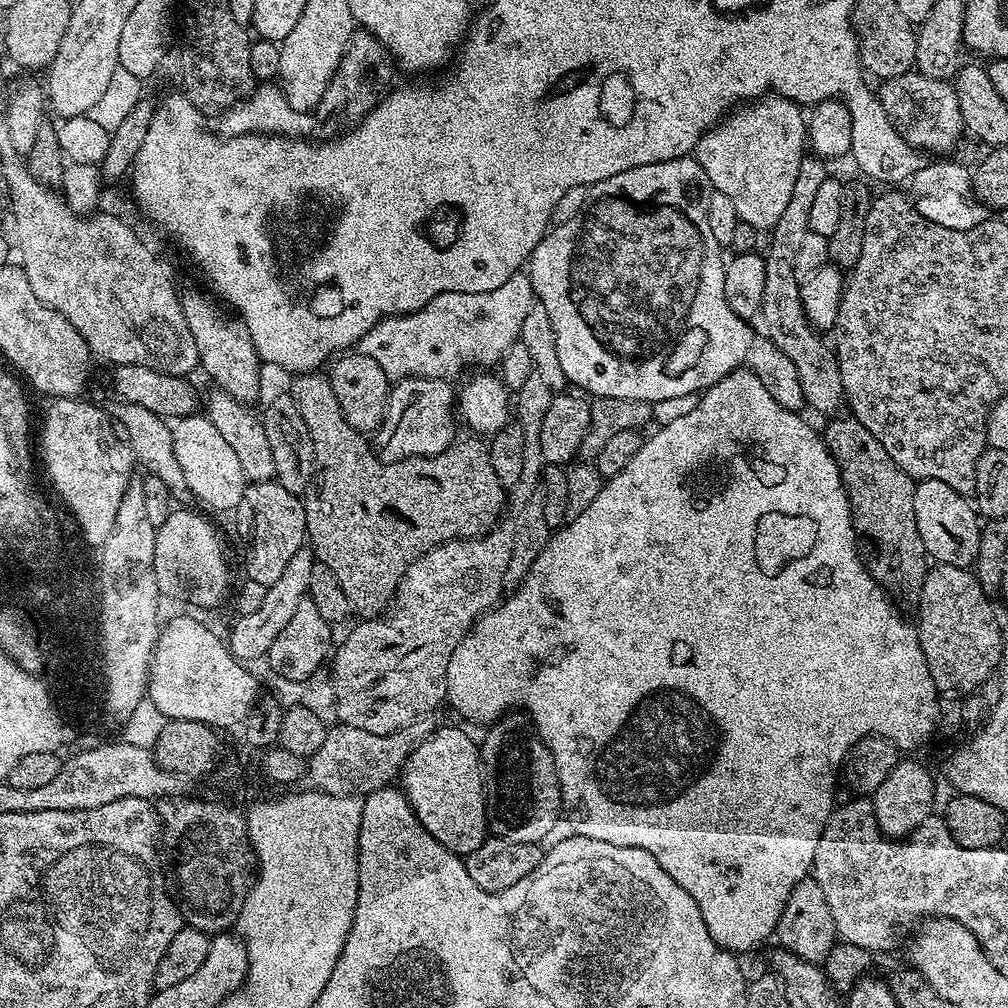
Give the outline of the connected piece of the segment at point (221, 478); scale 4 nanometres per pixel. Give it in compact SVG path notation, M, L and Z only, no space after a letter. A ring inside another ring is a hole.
M207 415L179 417L172 428L172 441L174 454L178 458L178 466L182 466L189 493L212 508L234 510L246 487L242 462L238 462L238 454L234 454L234 449L226 442L226 438L218 434Z

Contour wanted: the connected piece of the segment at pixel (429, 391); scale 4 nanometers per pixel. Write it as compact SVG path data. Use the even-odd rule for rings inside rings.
M407 376L391 385L387 414L376 431L378 454L385 463L402 461L408 457L436 456L452 447L456 438L456 392L449 384L443 377L424 379L421 376Z

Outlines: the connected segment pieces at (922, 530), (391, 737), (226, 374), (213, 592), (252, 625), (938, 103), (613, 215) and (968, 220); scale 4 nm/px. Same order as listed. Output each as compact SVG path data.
M919 481L914 490L914 522L918 522L918 534L922 534L922 546L936 564L949 564L971 569L976 563L978 538L982 527L978 509L969 497L950 490L946 482Z
M431 715L420 716L402 726L397 732L387 734L370 734L370 730L358 730L358 726L333 723L328 728L326 742L313 756L306 760L306 781L309 789L334 794L335 796L356 796L377 792L380 788L389 787L392 780L401 775L404 764L412 751L419 746L438 724L432 721Z
M185 291L180 298L180 305L186 314L186 324L190 326L190 334L194 334L194 346L198 346L200 368L213 380L212 384L217 389L228 392L240 404L255 405L255 400L260 396L262 361L250 338L250 330L246 330L244 321L239 318L228 320L229 313L205 292Z
M184 506L177 507L170 514L170 518L166 518L166 522L162 522L162 526L156 529L156 543L154 547L154 573L158 580L158 586L161 593L165 597L173 596L176 600L185 600L188 604L193 604L196 608L212 608L224 595L228 592L228 556L224 553L224 544L220 541L220 536L216 533L216 528L204 516L199 516L196 512L187 512Z
M305 546L290 558L286 565L286 570L282 573L282 578L278 582L268 585L266 598L262 598L262 606L255 614L237 615L236 625L232 628L232 633L226 636L226 647L232 651L233 656L241 662L256 660L267 657L270 646L274 646L274 638L278 638L278 633L286 627L286 622L294 615L294 610L298 610L298 602L302 602L308 596L308 583L312 577L314 567L314 553L311 547Z
M917 70L883 81L878 99L886 110L894 130L912 147L925 153L944 152L959 136L965 135L962 110L958 110L955 87L948 80L935 80Z
M691 155L679 156L673 160L654 162L646 166L634 166L630 170L622 170L622 174L614 174L602 182L591 185L588 188L587 206L580 211L570 222L562 222L545 232L544 237L538 242L538 246L532 251L526 264L526 274L532 280L532 291L535 299L546 306L546 314L550 314L550 326L554 332L554 346L558 350L558 366L562 366L562 374L565 381L573 389L595 398L638 398L655 402L674 398L688 398L691 392L703 393L710 386L717 384L726 374L745 367L754 373L770 390L770 394L781 406L789 408L791 412L800 412L805 407L802 386L798 382L798 372L794 370L794 362L782 354L767 339L761 338L752 329L753 325L738 318L730 310L724 294L724 266L725 257L714 242L714 234L710 230L708 221L708 194L710 185L702 166Z
M929 163L912 175L912 179L907 181L906 188L916 205L918 214L942 226L949 233L975 233L979 229L976 227L986 223L990 216L988 207L972 191L972 172L960 164Z

